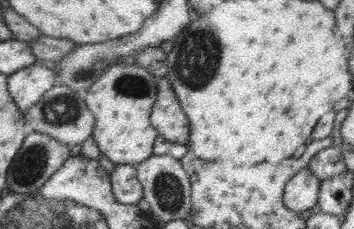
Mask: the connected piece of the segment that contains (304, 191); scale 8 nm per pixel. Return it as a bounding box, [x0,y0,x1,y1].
[283,167,321,213]

